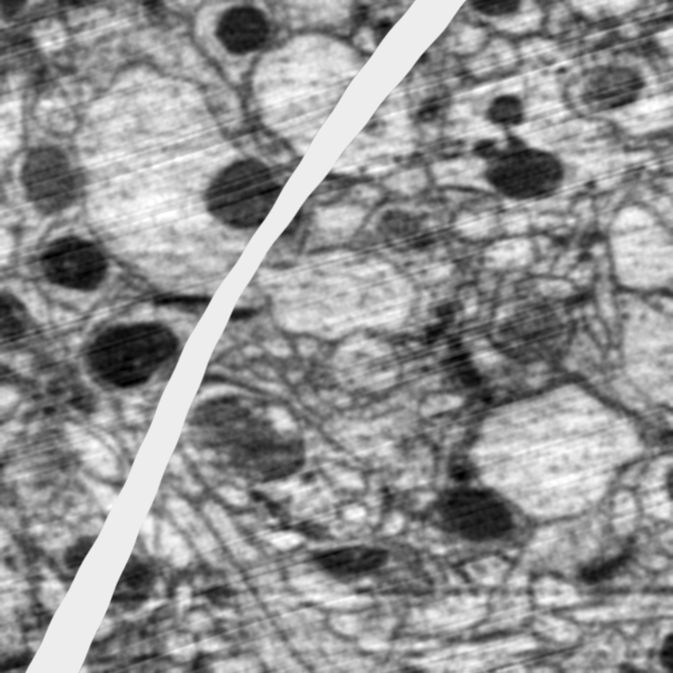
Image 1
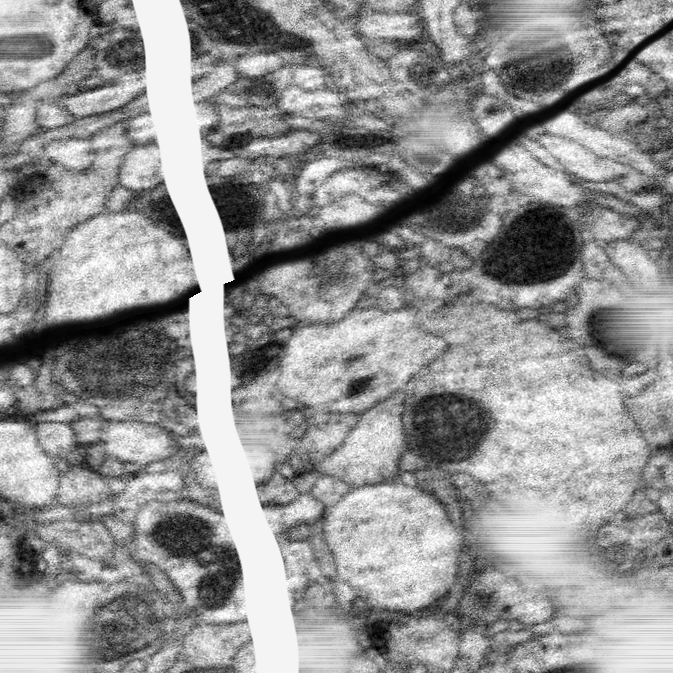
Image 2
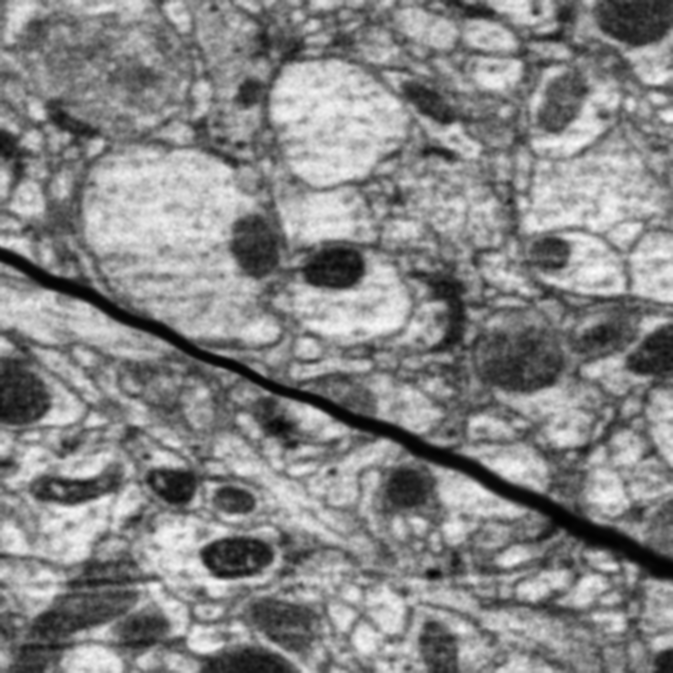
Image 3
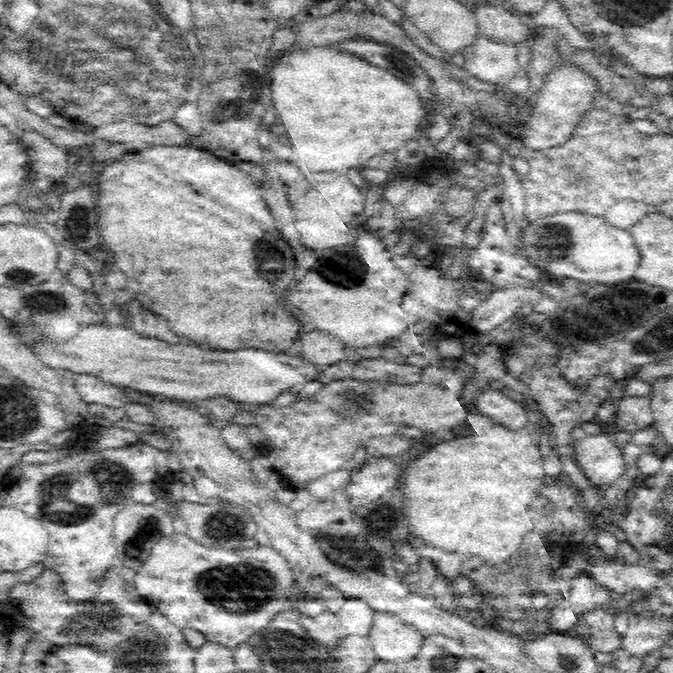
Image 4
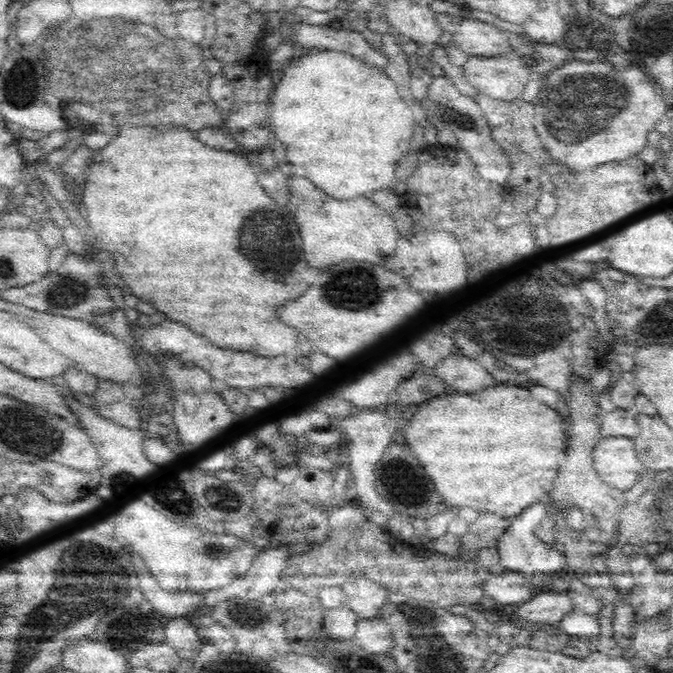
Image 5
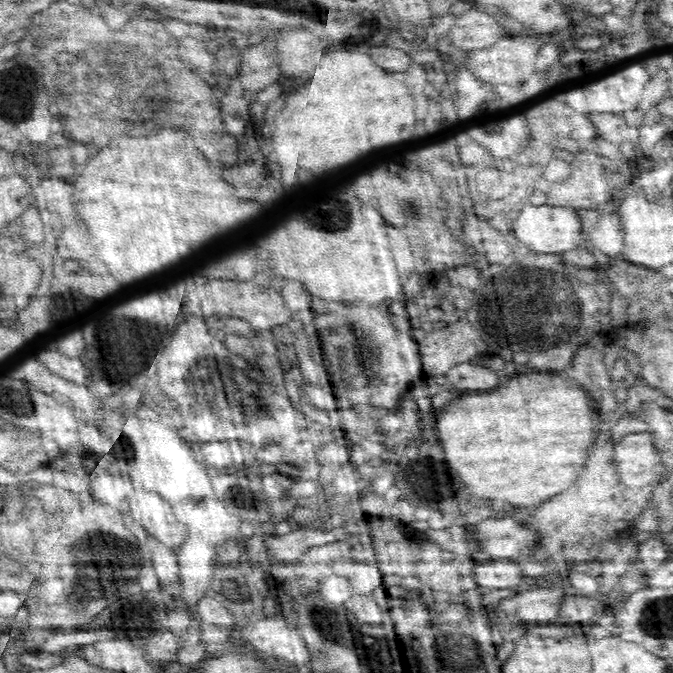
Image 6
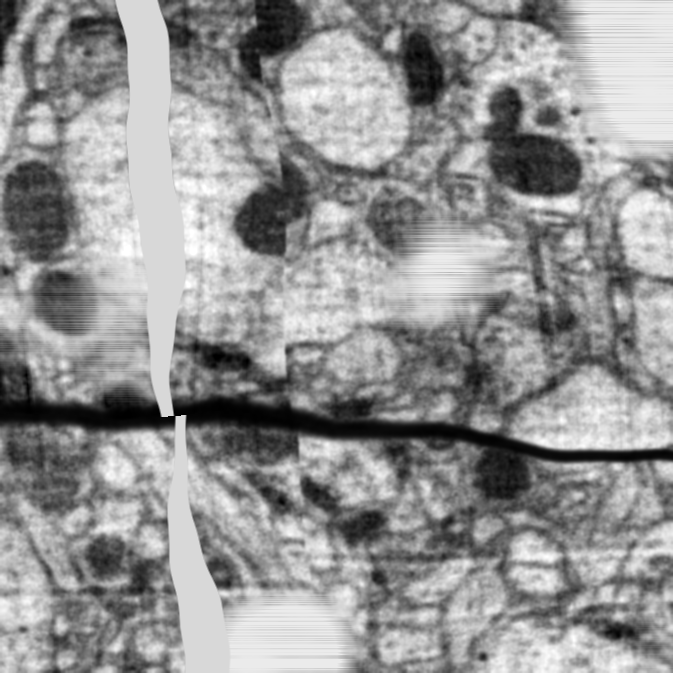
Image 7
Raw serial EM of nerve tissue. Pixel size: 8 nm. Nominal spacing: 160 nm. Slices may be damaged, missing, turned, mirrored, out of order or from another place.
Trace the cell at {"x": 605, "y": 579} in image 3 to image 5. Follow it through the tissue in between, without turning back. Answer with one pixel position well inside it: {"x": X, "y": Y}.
{"x": 543, "y": 608}

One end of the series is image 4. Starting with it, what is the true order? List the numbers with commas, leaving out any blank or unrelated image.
4, 3, 5, 6, 2, 1, 7

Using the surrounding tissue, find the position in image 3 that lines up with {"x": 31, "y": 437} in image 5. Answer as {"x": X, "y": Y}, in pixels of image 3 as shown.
{"x": 25, "y": 403}

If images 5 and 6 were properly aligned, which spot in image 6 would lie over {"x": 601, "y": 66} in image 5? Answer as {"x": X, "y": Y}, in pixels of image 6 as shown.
{"x": 605, "y": 51}

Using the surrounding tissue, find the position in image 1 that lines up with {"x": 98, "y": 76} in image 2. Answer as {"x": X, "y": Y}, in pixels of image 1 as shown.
{"x": 520, "y": 665}

